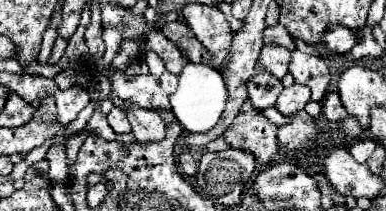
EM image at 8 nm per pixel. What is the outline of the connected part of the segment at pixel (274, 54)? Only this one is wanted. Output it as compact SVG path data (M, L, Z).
M263 45L261 53L259 53L259 65L269 71L271 75L275 75L277 79L281 79L289 69L289 49L279 47L279 45Z

